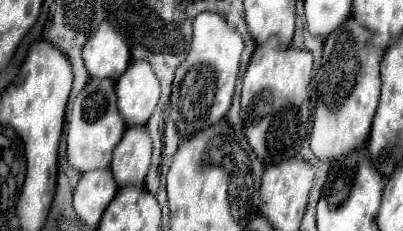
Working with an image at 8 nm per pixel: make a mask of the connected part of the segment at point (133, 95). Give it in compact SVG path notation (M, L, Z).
M144 60L132 62L128 72L116 82L118 108L128 126L142 126L148 122L160 96L160 84L152 66Z

